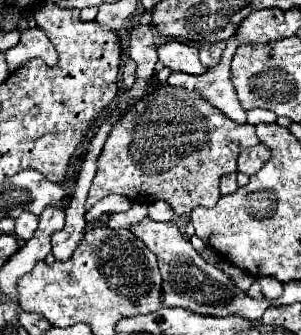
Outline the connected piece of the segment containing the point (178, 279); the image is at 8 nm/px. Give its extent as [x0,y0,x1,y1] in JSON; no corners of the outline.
[131,219,273,319]

